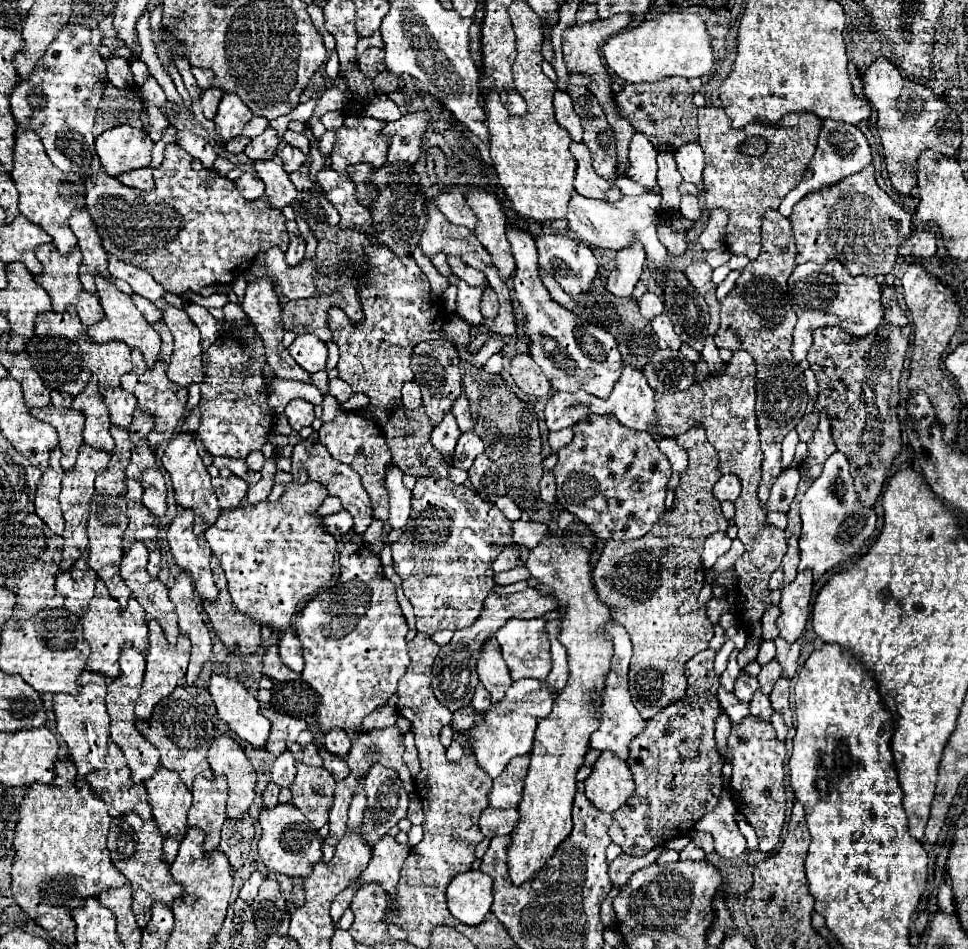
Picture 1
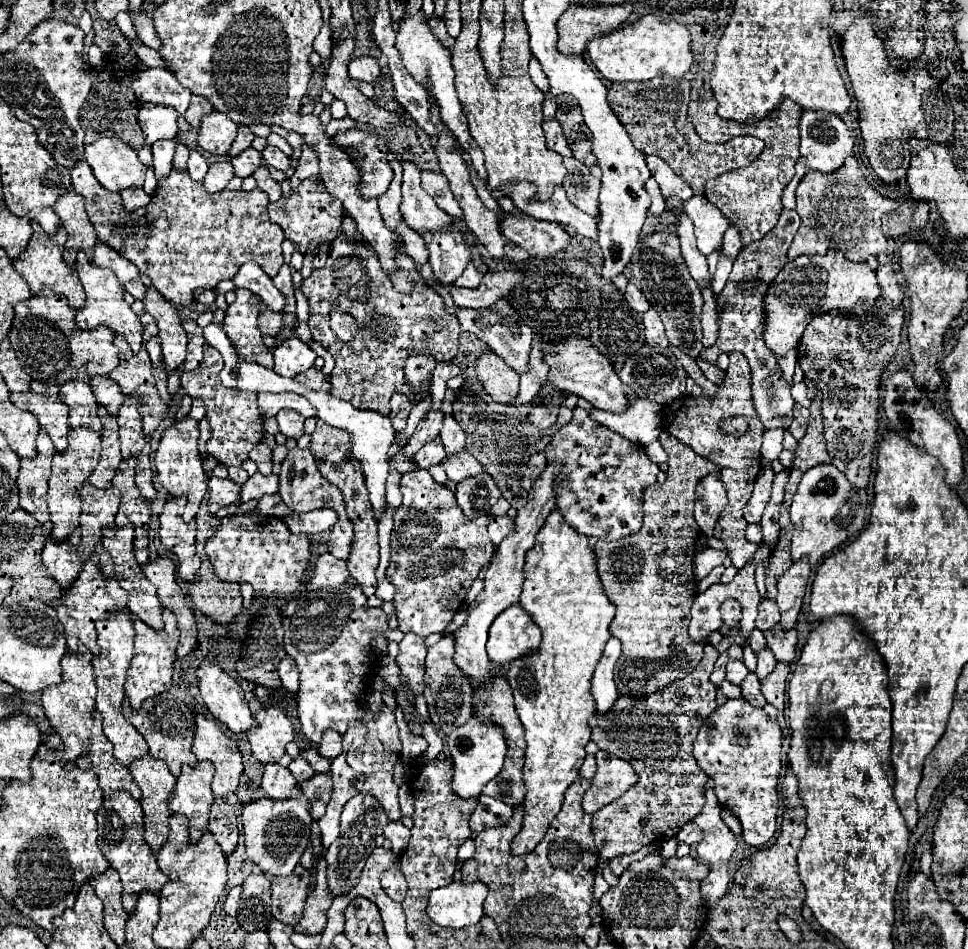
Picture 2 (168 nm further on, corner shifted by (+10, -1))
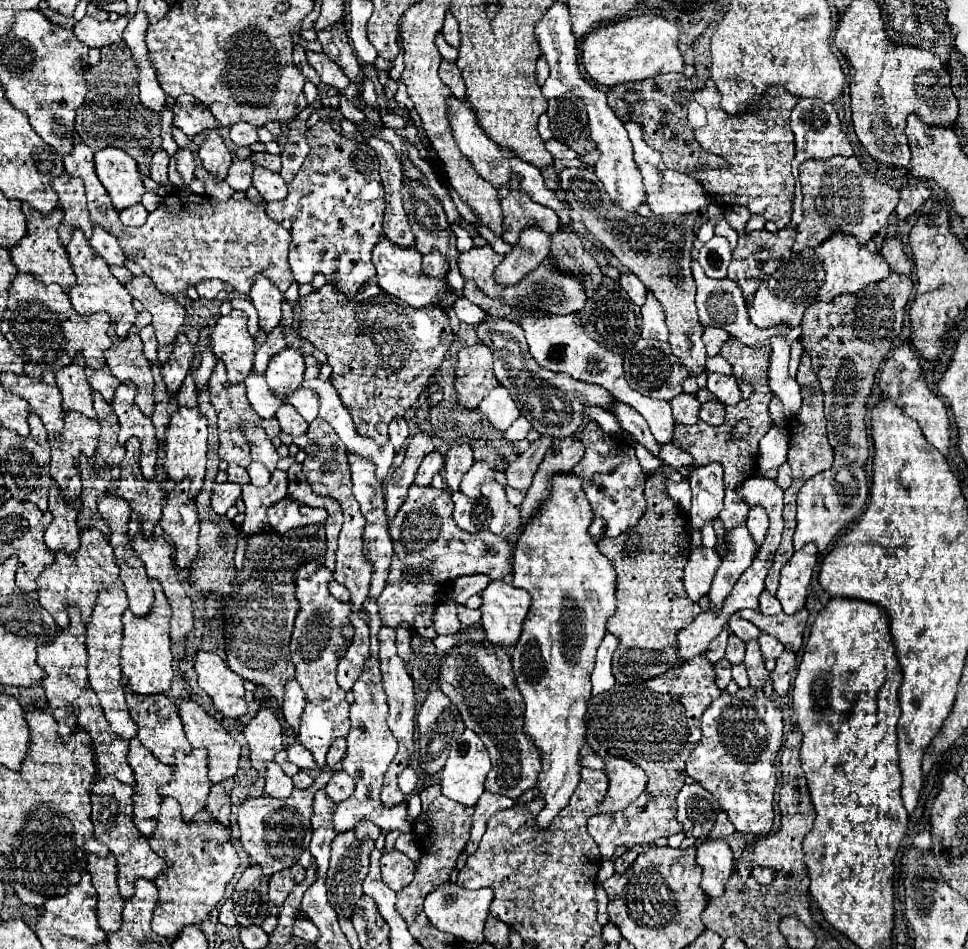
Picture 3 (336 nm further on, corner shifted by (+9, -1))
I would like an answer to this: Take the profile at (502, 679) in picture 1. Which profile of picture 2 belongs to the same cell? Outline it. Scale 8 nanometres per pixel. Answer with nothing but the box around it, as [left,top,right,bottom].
[454,461,560,683]

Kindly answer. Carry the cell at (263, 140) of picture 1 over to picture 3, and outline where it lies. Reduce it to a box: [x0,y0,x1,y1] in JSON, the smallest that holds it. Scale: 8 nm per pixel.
[227,159,255,191]

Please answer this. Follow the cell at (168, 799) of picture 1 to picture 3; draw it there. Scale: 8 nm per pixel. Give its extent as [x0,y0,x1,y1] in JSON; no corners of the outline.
[127,737,173,837]

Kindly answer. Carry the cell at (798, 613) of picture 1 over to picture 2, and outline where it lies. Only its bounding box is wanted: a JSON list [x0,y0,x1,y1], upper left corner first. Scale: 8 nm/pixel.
[776,559,810,631]

